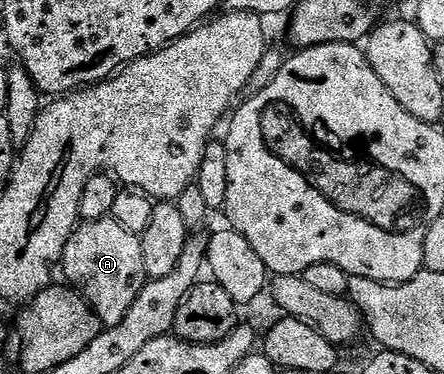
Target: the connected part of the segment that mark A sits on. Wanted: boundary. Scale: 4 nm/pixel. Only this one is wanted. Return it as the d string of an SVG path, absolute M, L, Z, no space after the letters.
M112 216L78 224L71 239L67 239L59 269L65 272L64 280L89 304L105 329L124 319L147 283L140 236L127 231L127 227L119 227Z

